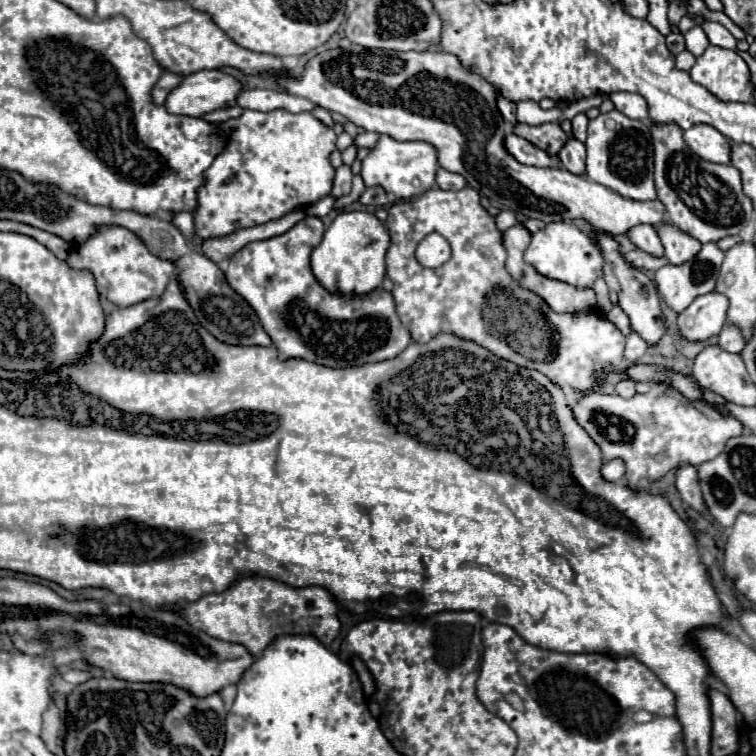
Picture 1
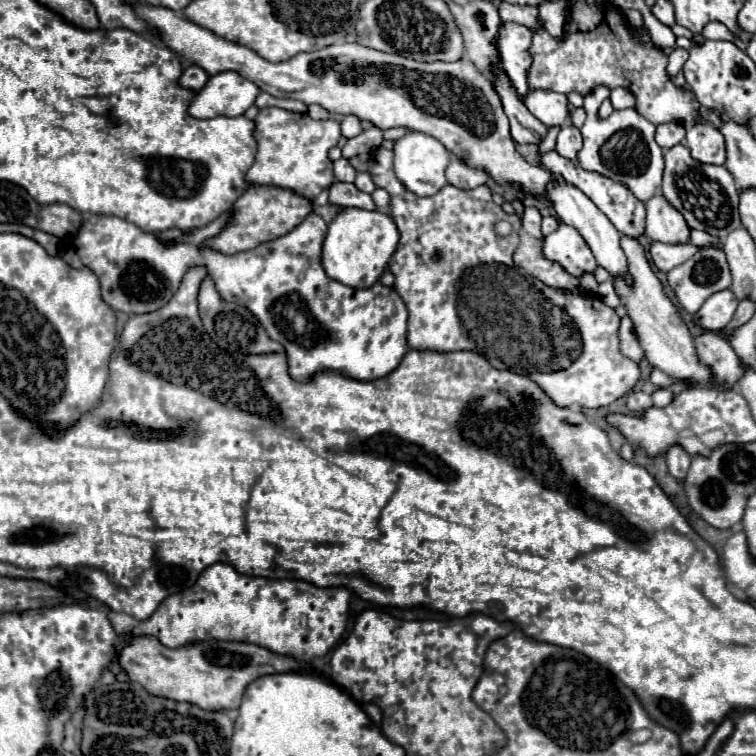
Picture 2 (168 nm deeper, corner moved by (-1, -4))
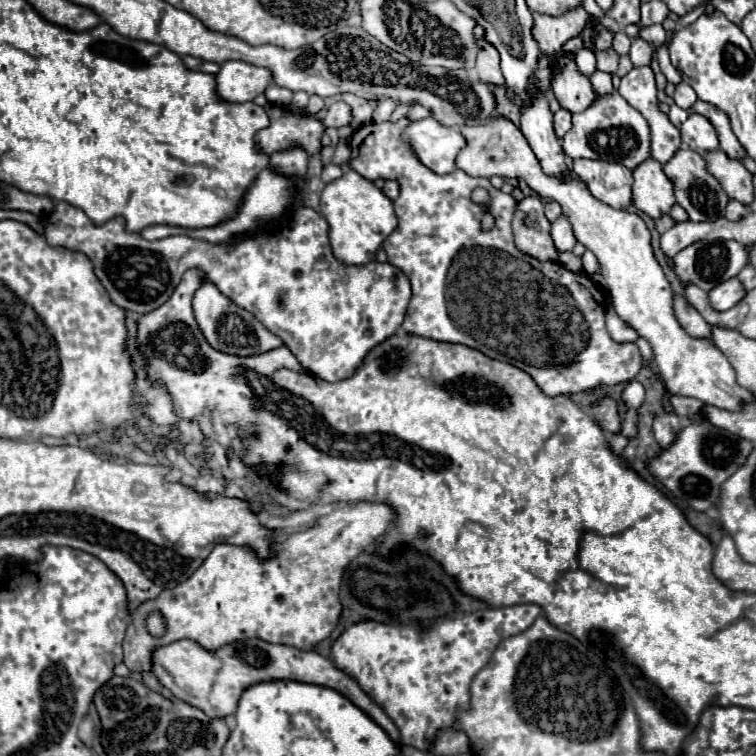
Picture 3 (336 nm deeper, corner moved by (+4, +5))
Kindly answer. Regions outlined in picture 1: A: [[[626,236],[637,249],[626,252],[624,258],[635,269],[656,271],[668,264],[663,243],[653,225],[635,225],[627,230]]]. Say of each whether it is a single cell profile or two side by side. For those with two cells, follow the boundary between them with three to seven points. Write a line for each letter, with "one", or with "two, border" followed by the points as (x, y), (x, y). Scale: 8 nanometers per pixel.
A: two, border (637, 249), (642, 249), (655, 256), (663, 256)

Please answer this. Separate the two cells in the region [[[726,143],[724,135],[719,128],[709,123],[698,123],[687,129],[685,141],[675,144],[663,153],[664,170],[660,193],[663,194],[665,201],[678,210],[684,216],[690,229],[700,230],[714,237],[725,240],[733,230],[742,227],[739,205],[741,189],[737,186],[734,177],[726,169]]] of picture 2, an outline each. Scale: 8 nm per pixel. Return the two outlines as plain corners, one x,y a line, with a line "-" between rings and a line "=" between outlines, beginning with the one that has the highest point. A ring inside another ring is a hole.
698,123
687,129
685,146
692,158
703,164
724,165
726,163
726,143
719,128
709,123
=
684,143
675,144
663,153
664,170
660,193
665,201
684,216
690,229
700,230
714,237
725,240
733,230
742,227
739,205
741,189
737,186
730,171
723,165
703,164
692,158
690,150

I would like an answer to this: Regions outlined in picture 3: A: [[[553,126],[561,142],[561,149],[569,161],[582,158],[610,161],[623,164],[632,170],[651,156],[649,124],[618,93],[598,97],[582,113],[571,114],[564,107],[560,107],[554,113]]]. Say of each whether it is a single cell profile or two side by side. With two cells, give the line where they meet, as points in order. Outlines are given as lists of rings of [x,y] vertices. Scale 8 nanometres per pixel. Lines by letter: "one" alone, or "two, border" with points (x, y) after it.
A: two, border (572, 114), (570, 127), (559, 139)

